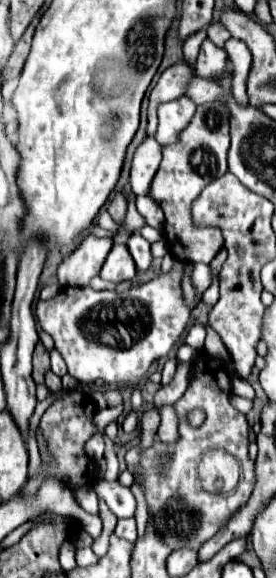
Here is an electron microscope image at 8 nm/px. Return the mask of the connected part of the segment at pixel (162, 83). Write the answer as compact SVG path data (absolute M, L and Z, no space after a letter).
M185 61L175 63L167 71L163 71L163 75L159 77L157 85L153 87L153 91L149 95L149 127L147 127L147 137L155 137L157 107L161 103L167 103L167 101L173 101L173 99L181 97L185 93L185 85L191 79L191 75L193 75L193 71L191 71L191 67Z

